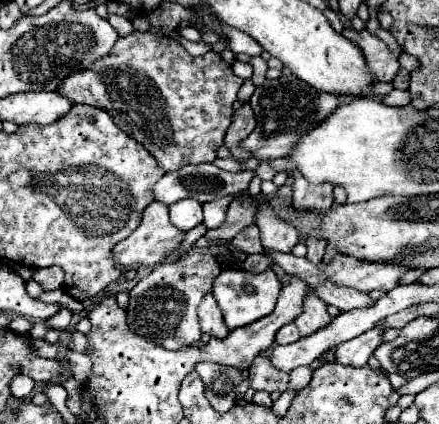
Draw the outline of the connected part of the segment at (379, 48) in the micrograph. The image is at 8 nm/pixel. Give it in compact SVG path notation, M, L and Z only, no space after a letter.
M345 29L343 35L361 47L361 51L367 57L367 65L375 65L375 73L379 81L393 83L397 71L401 69L399 53L393 53L379 37L371 35L367 29L363 31Z

